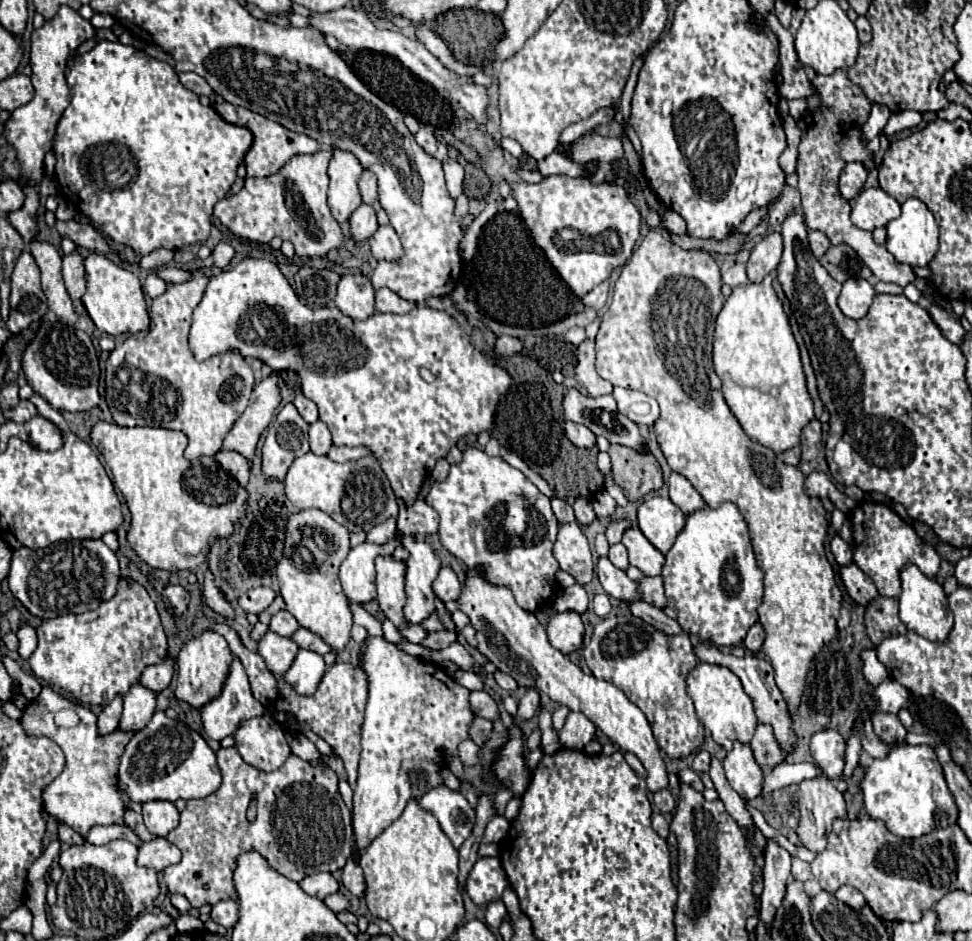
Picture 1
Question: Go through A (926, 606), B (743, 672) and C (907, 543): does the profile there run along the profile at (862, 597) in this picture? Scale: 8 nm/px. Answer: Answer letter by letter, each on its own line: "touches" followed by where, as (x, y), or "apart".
A: apart
B: apart
C: touches (867, 575)

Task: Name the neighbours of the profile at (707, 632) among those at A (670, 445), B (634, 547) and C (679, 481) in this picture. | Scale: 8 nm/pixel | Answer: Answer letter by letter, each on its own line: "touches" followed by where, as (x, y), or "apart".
A: touches (751, 547)
B: touches (662, 564)
C: touches (696, 511)

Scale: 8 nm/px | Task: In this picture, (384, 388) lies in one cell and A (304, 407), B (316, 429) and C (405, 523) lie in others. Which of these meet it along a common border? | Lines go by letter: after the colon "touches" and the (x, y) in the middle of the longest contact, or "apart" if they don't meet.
A: touches (311, 401)
B: touches (327, 429)
C: touches (410, 505)

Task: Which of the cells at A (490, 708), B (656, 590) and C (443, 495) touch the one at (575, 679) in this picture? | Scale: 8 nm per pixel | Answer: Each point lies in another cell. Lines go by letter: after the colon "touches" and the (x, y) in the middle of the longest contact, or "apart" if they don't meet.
A: apart
B: apart
C: touches (501, 585)

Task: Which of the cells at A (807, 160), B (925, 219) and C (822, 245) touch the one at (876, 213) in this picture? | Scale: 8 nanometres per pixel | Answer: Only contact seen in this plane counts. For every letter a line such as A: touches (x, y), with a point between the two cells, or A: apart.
A: touches (854, 223)
B: touches (896, 217)
C: apart

